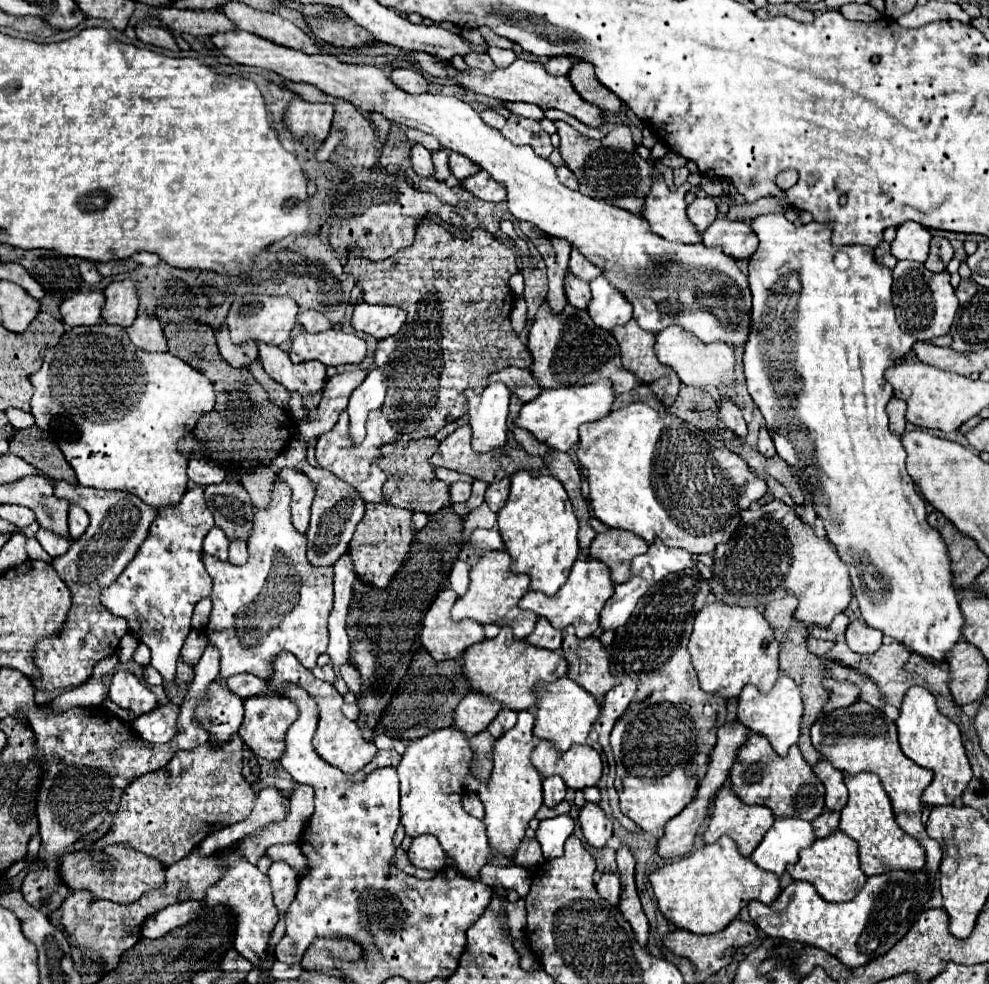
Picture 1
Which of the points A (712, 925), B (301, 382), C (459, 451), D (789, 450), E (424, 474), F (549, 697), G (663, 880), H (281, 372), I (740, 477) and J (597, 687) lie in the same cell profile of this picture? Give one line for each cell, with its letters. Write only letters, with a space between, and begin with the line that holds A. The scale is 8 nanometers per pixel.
A G
B H
C
D
E
F
I
J

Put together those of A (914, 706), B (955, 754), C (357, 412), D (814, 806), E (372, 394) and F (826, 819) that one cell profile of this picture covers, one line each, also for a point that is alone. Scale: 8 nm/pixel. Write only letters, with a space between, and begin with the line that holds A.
A B
C E
D
F

